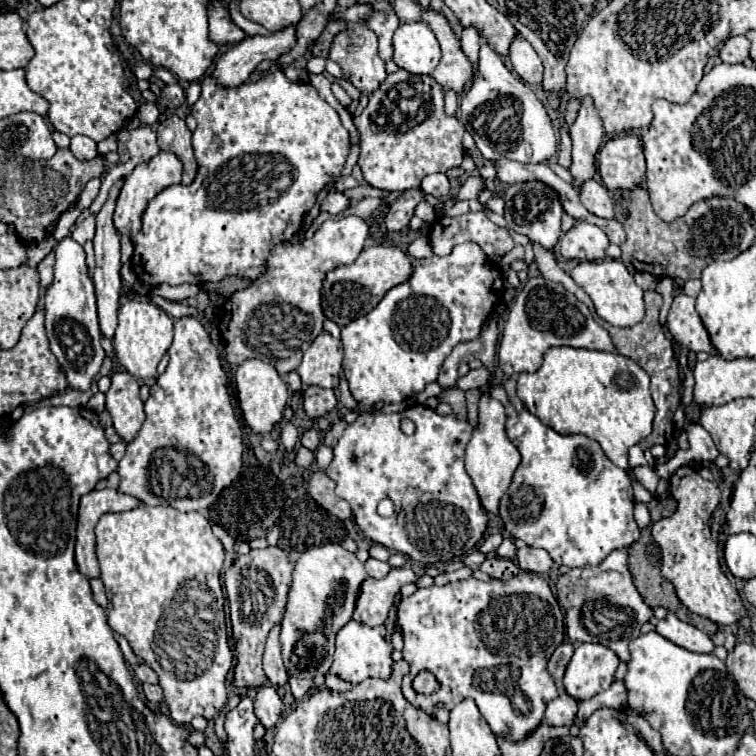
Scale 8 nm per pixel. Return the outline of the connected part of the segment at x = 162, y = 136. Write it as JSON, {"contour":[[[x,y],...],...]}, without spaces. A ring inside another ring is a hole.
{"contour":[[[177,115],[165,119],[159,129],[159,147],[165,151],[175,153],[183,163],[183,185],[191,185],[197,175],[197,161],[191,147],[191,131],[187,129],[185,121]]]}

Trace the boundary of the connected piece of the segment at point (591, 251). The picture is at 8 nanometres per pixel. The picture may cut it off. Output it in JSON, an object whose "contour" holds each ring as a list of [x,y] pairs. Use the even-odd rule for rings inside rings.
{"contour":[[[575,221],[575,225],[561,235],[559,253],[565,259],[597,261],[605,257],[607,245],[609,245],[609,239],[599,227],[585,221]]]}

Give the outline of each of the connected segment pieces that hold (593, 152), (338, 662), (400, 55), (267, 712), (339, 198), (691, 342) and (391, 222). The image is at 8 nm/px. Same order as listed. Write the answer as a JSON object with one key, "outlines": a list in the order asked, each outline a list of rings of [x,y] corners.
{"outlines":[[[[583,99],[583,107],[577,115],[577,121],[569,127],[569,135],[573,141],[573,161],[571,161],[571,175],[573,175],[573,189],[579,193],[581,185],[595,177],[595,161],[597,153],[603,143],[603,125],[591,99]]],[[[349,621],[345,627],[341,627],[341,631],[337,633],[337,649],[333,655],[333,665],[331,665],[331,673],[335,673],[337,677],[341,677],[343,681],[349,681],[353,685],[357,685],[359,681],[365,679],[389,679],[393,675],[393,645],[387,639],[387,627],[385,625],[377,625],[377,627],[369,627],[361,621]]],[[[403,23],[393,35],[393,61],[415,75],[431,73],[441,61],[441,47],[427,23]]],[[[275,685],[259,687],[257,697],[255,697],[255,715],[267,729],[277,725],[279,715],[281,715],[281,697]]],[[[329,193],[321,203],[321,211],[327,211],[331,215],[341,215],[347,211],[347,207],[349,207],[349,199],[343,193]]],[[[681,293],[673,299],[673,305],[669,309],[669,317],[667,317],[667,329],[671,333],[671,337],[685,345],[687,349],[699,353],[705,351],[709,355],[715,355],[717,349],[713,347],[709,333],[695,309],[695,299]]],[[[411,189],[411,191],[403,191],[397,201],[389,207],[387,215],[385,215],[385,223],[389,231],[405,231],[409,227],[409,221],[413,217],[413,209],[415,205],[423,199],[421,189]]]]}

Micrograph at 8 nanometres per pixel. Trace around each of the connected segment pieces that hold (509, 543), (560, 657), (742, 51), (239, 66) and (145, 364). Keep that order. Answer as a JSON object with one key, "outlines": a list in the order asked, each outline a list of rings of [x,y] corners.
{"outlines":[[[[505,537],[503,543],[499,545],[499,549],[497,549],[495,553],[497,553],[499,557],[503,557],[503,559],[515,559],[515,551],[517,551],[515,541],[513,541],[511,537]]],[[[563,643],[563,645],[559,645],[555,649],[555,653],[551,655],[551,659],[547,663],[547,671],[555,679],[557,685],[561,685],[561,679],[565,675],[565,669],[567,669],[567,663],[569,663],[571,655],[573,655],[573,645],[571,643]]],[[[745,35],[731,37],[723,45],[719,57],[723,63],[743,63],[745,59],[749,59],[749,49],[751,49],[751,43]]],[[[287,25],[281,31],[275,31],[271,35],[255,35],[255,37],[245,37],[239,45],[235,45],[233,49],[229,49],[227,53],[223,53],[215,65],[213,77],[219,81],[219,85],[223,87],[235,87],[241,85],[249,79],[249,75],[255,71],[255,67],[263,61],[263,59],[279,59],[283,53],[289,53],[295,47],[297,41],[297,25]]],[[[127,301],[119,309],[119,327],[113,337],[113,347],[119,363],[139,379],[155,377],[157,365],[171,347],[173,341],[173,319],[149,301]]]]}

